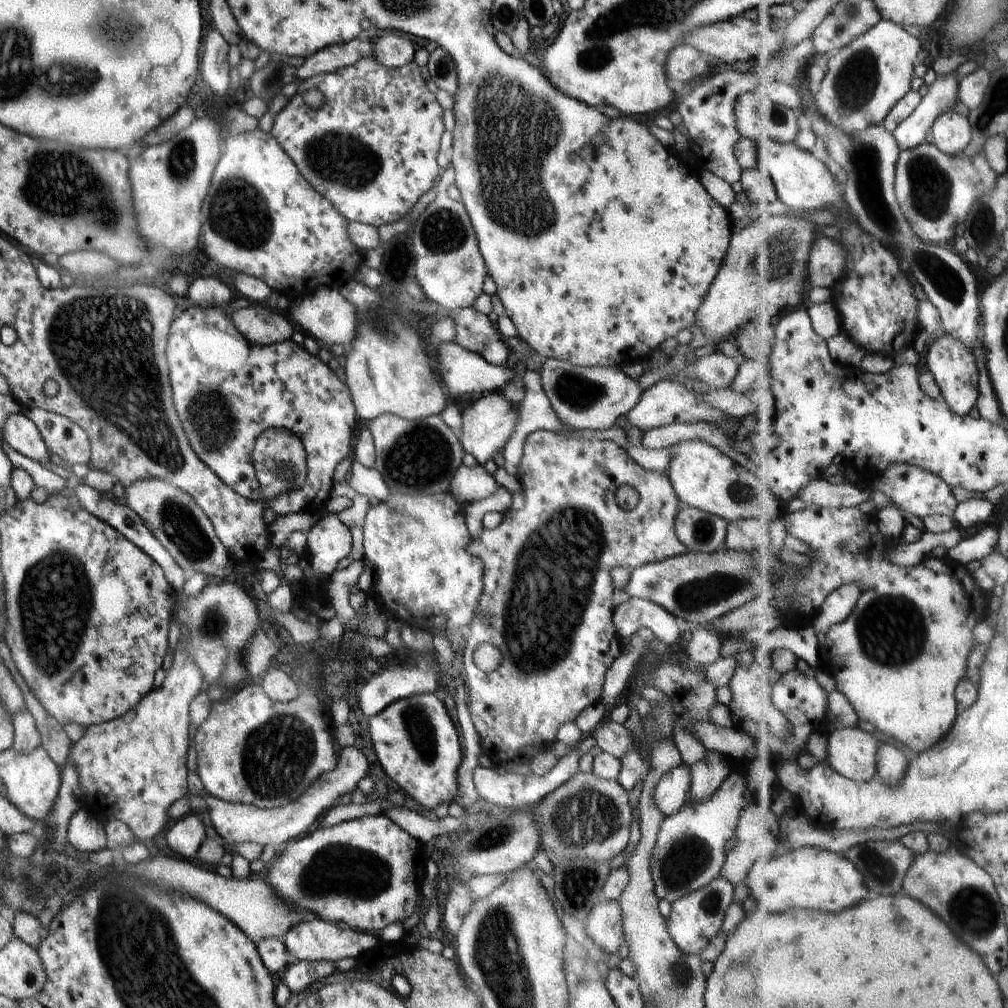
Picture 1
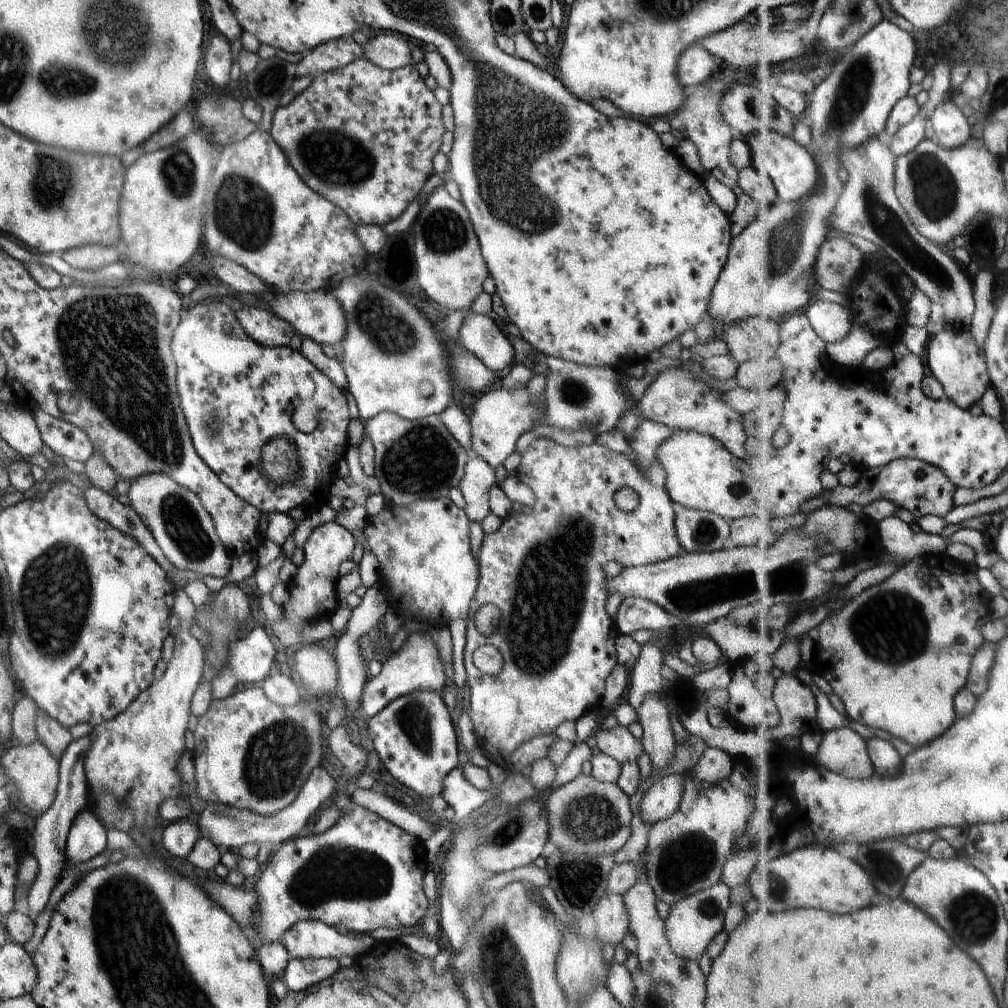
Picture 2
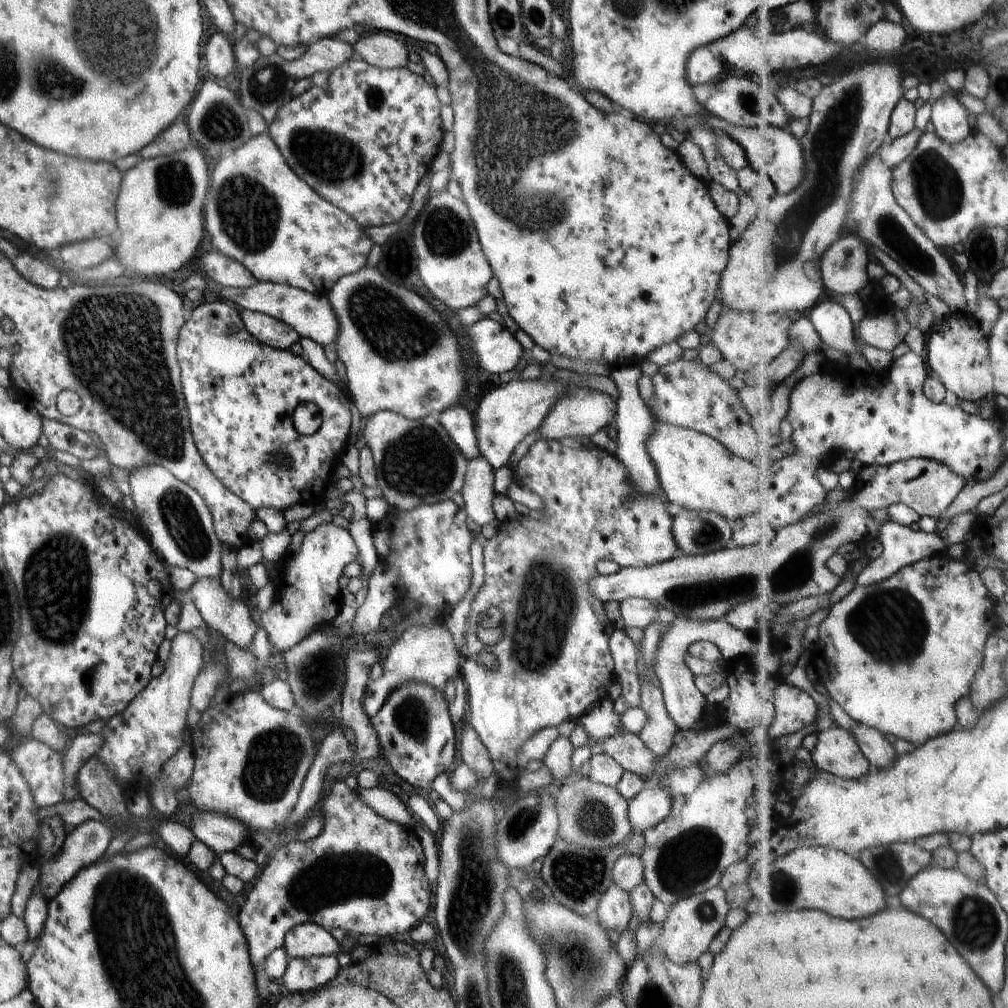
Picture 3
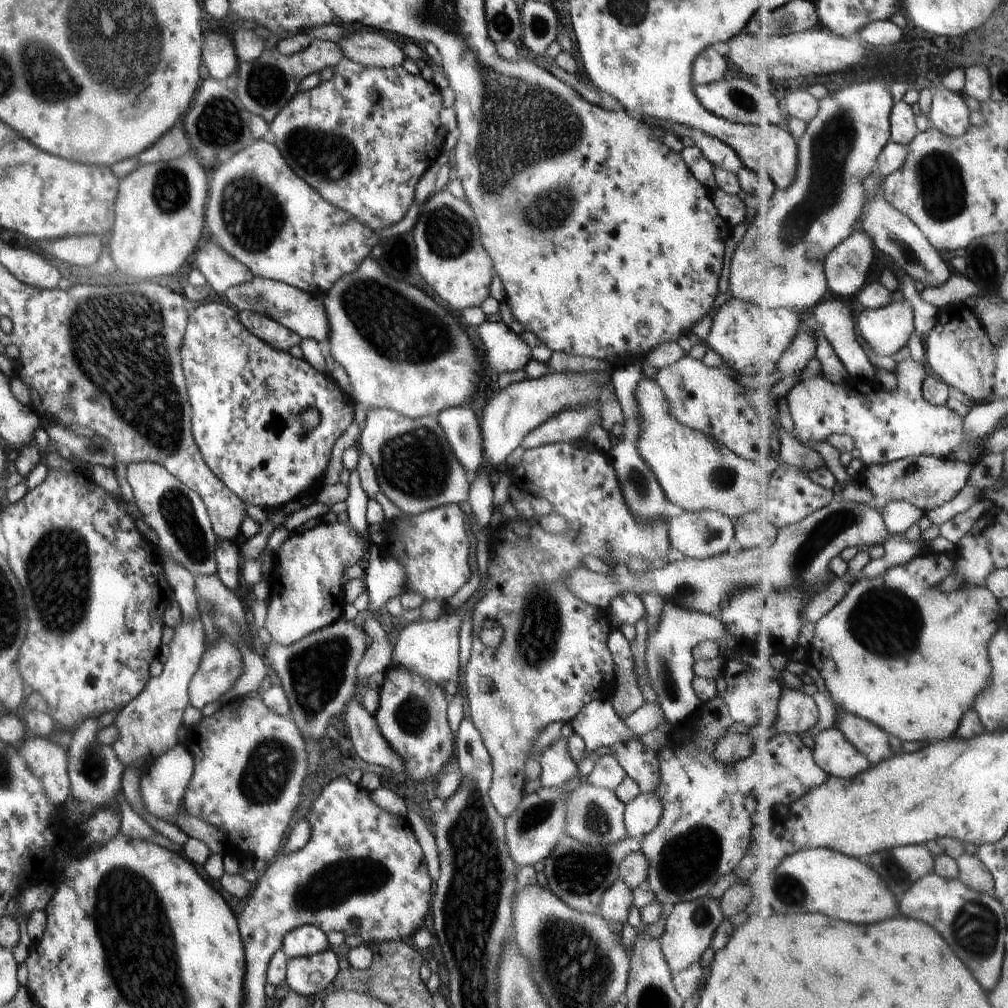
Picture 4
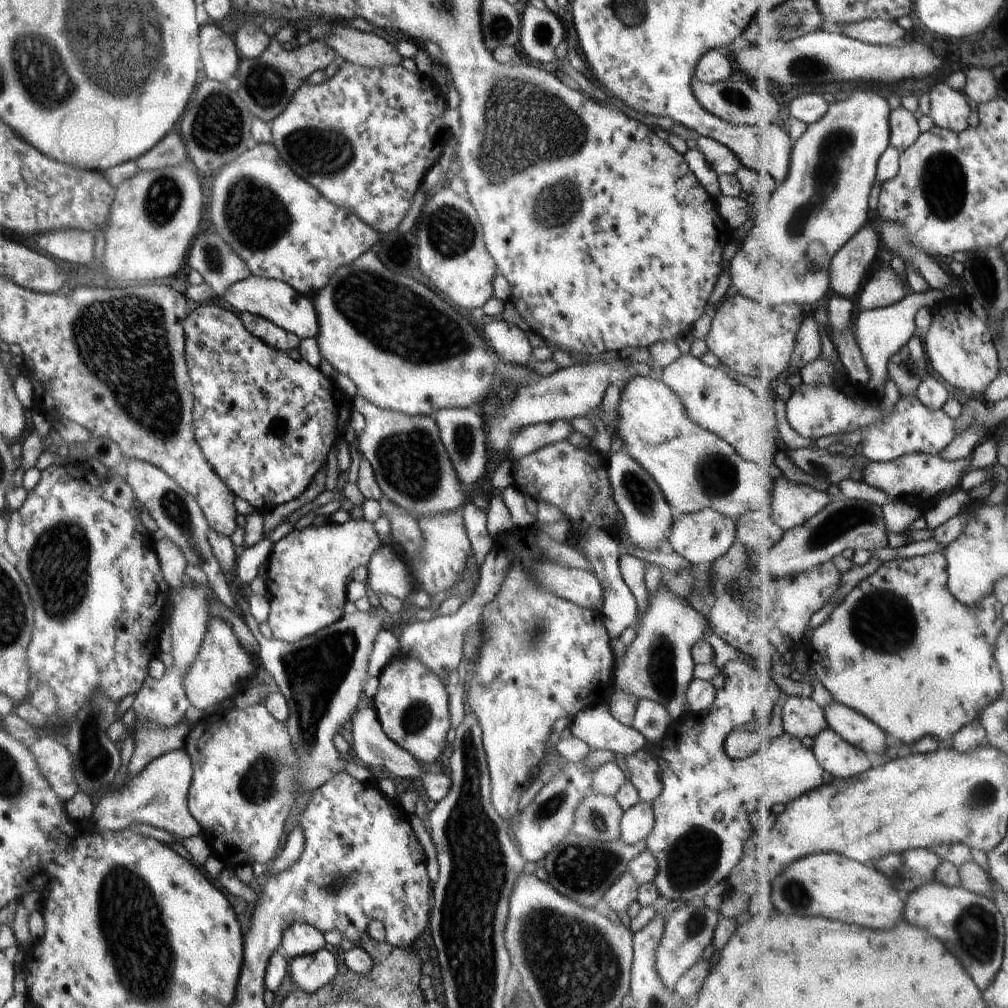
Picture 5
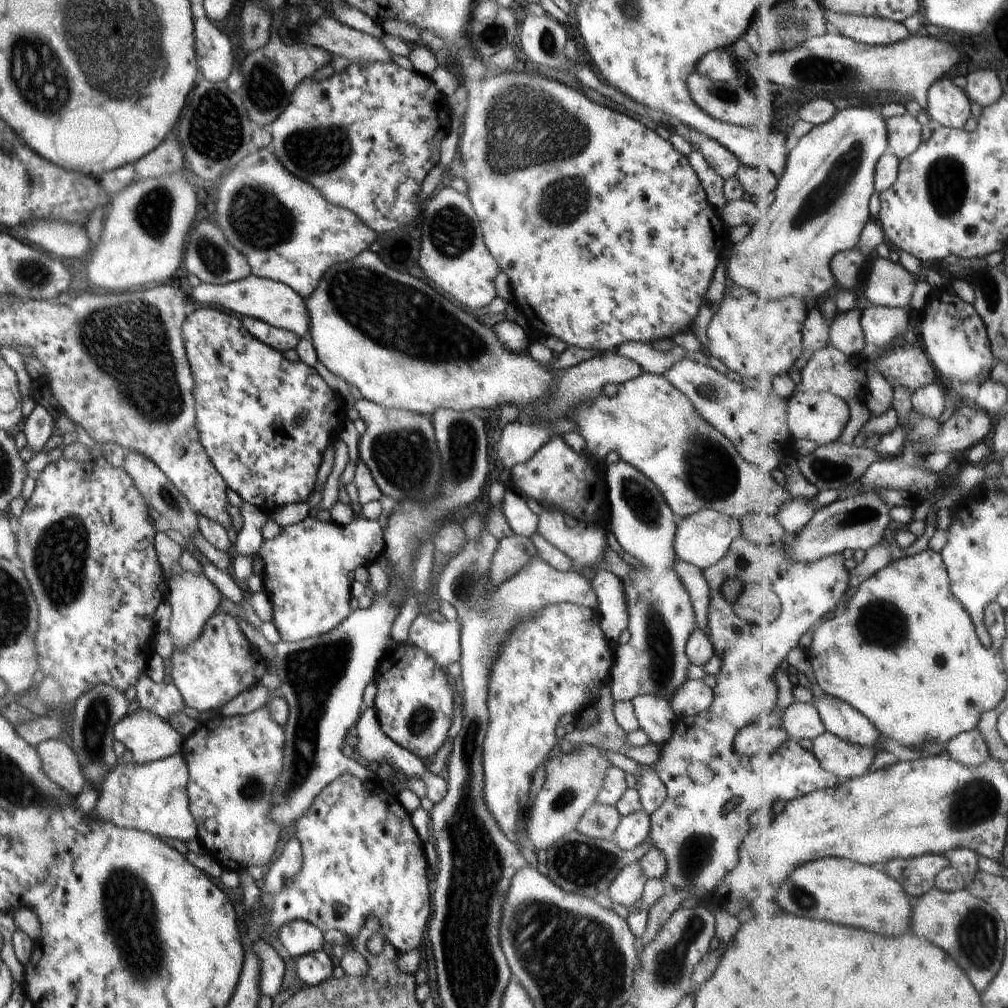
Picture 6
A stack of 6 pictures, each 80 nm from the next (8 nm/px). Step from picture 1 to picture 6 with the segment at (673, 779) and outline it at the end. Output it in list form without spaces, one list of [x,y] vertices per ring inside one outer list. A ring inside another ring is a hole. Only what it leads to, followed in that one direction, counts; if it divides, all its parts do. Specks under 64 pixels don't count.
[[[642,808],[637,813],[622,817],[614,831],[612,842],[625,851],[635,849],[649,837],[651,831],[649,816]]]

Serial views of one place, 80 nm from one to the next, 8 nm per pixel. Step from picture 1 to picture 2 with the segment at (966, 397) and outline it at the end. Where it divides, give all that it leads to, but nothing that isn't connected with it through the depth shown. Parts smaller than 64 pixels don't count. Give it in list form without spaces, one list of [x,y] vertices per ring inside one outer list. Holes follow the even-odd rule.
[[[946,327],[934,336],[929,347],[929,365],[933,375],[942,382],[949,400],[958,404],[962,410],[968,410],[983,401],[988,388],[993,385],[987,354],[980,350],[969,330]]]

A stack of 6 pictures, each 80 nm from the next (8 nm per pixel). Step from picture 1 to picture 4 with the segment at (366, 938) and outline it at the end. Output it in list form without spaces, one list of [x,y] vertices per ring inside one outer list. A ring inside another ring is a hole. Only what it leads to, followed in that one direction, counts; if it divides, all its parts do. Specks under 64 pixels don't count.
[[[302,925],[289,930],[283,938],[281,949],[289,959],[309,956],[328,950],[326,933],[314,925]]]

